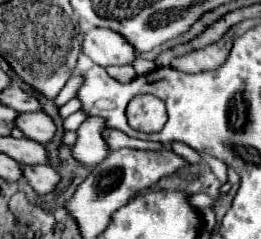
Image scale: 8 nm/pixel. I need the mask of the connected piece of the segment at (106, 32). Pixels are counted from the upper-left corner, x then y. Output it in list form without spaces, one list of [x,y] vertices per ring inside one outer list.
[[[91,29],[83,41],[83,53],[101,67],[129,65],[135,61],[133,57],[137,57],[135,47],[111,29]]]

